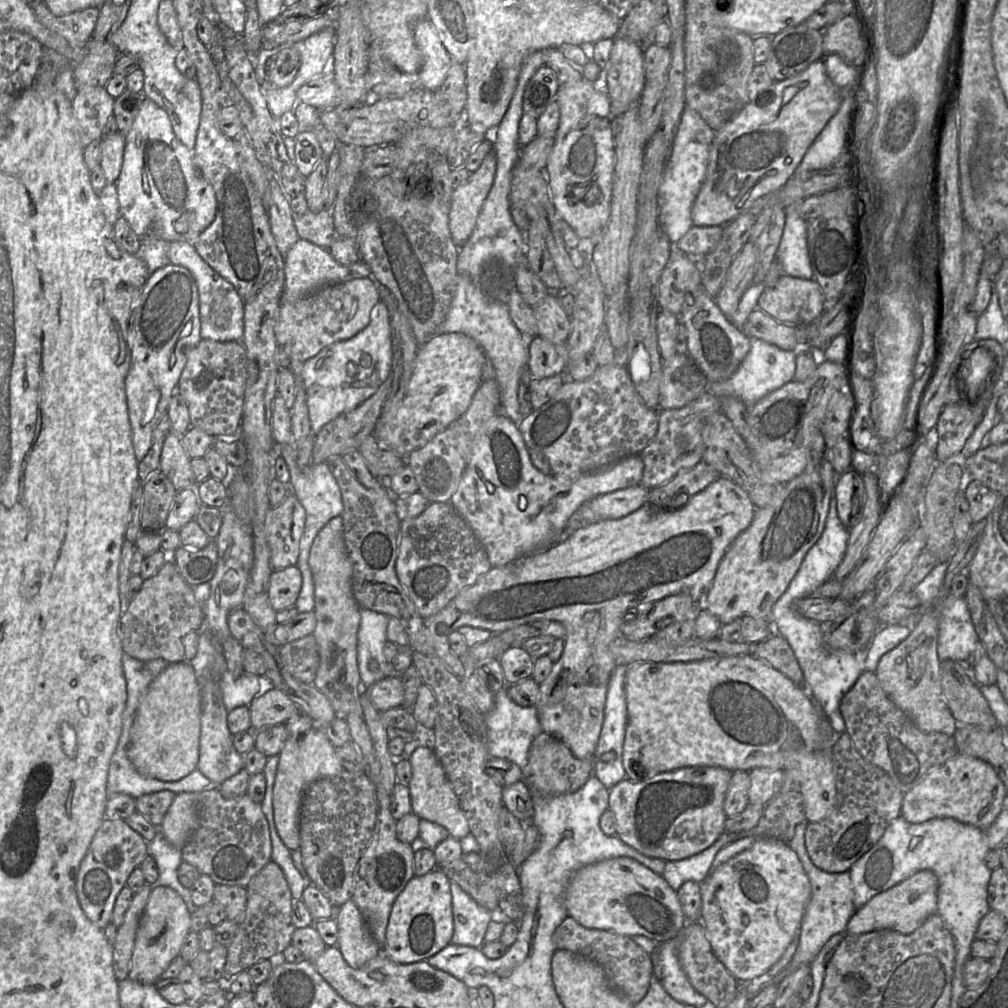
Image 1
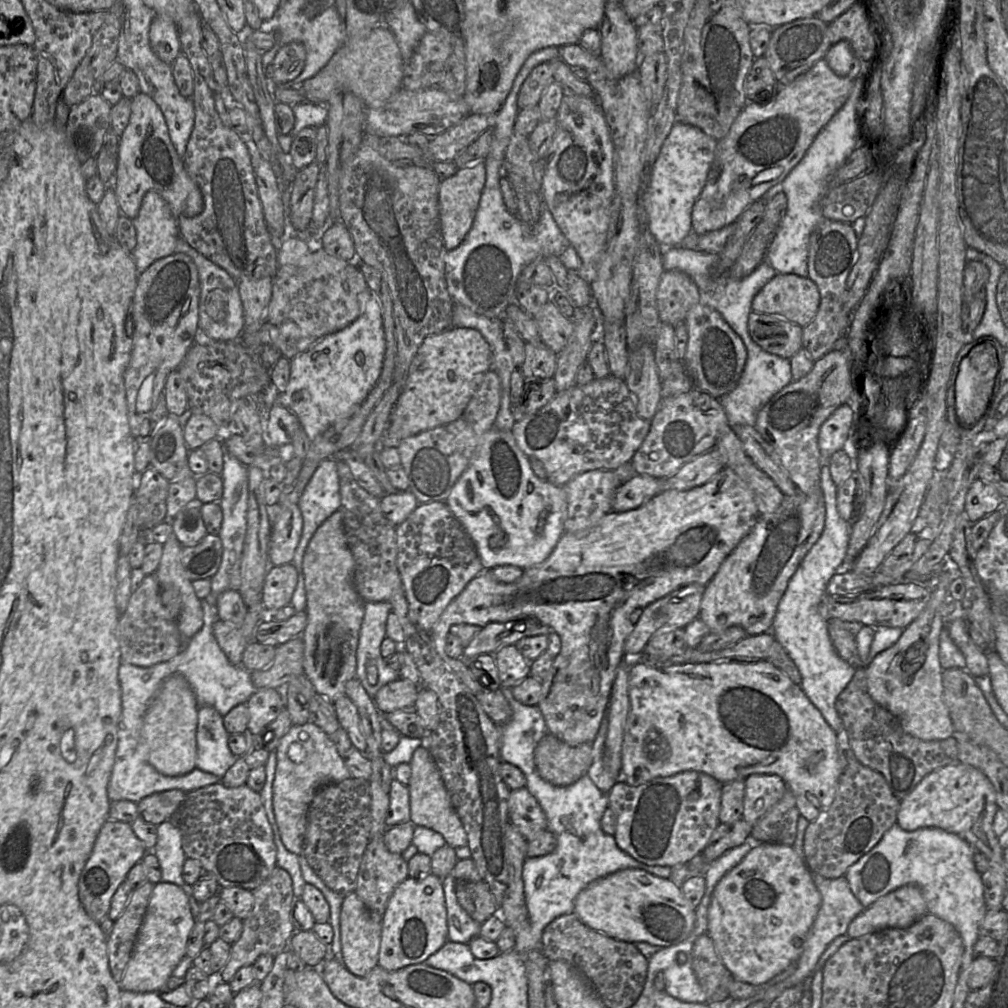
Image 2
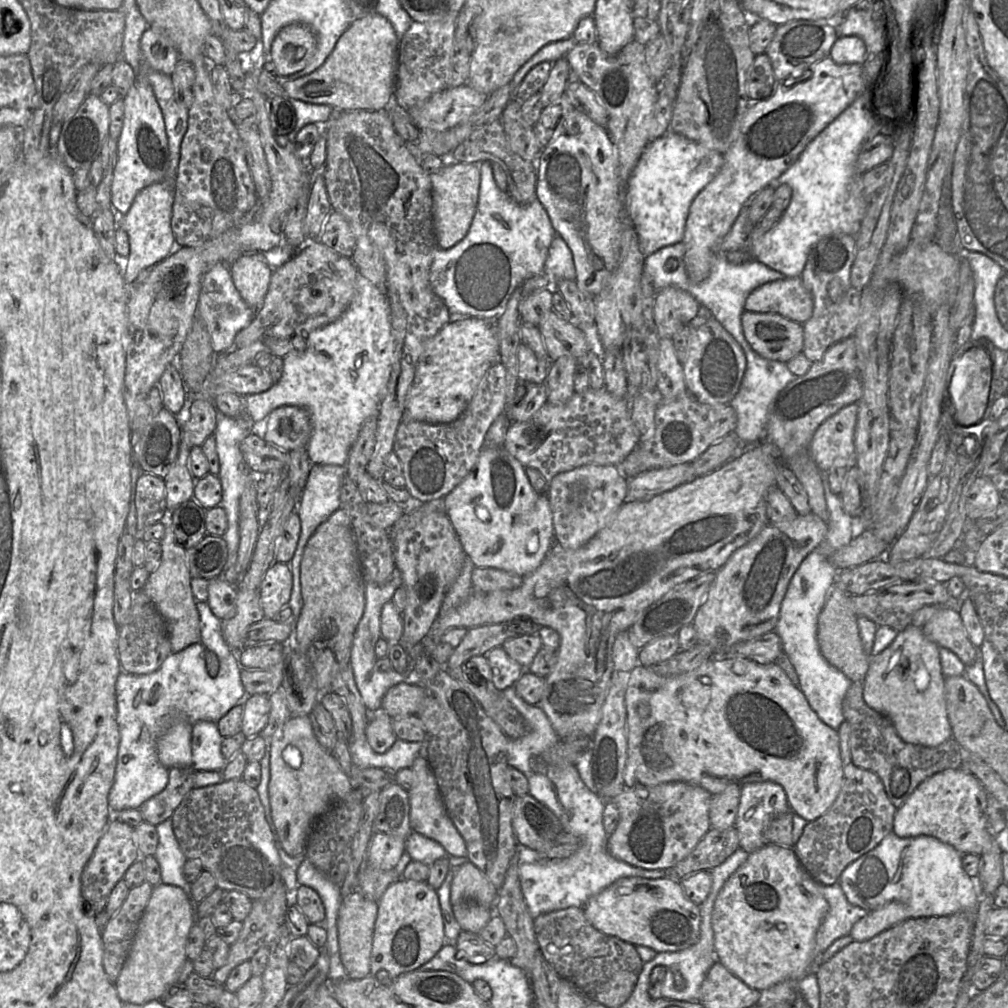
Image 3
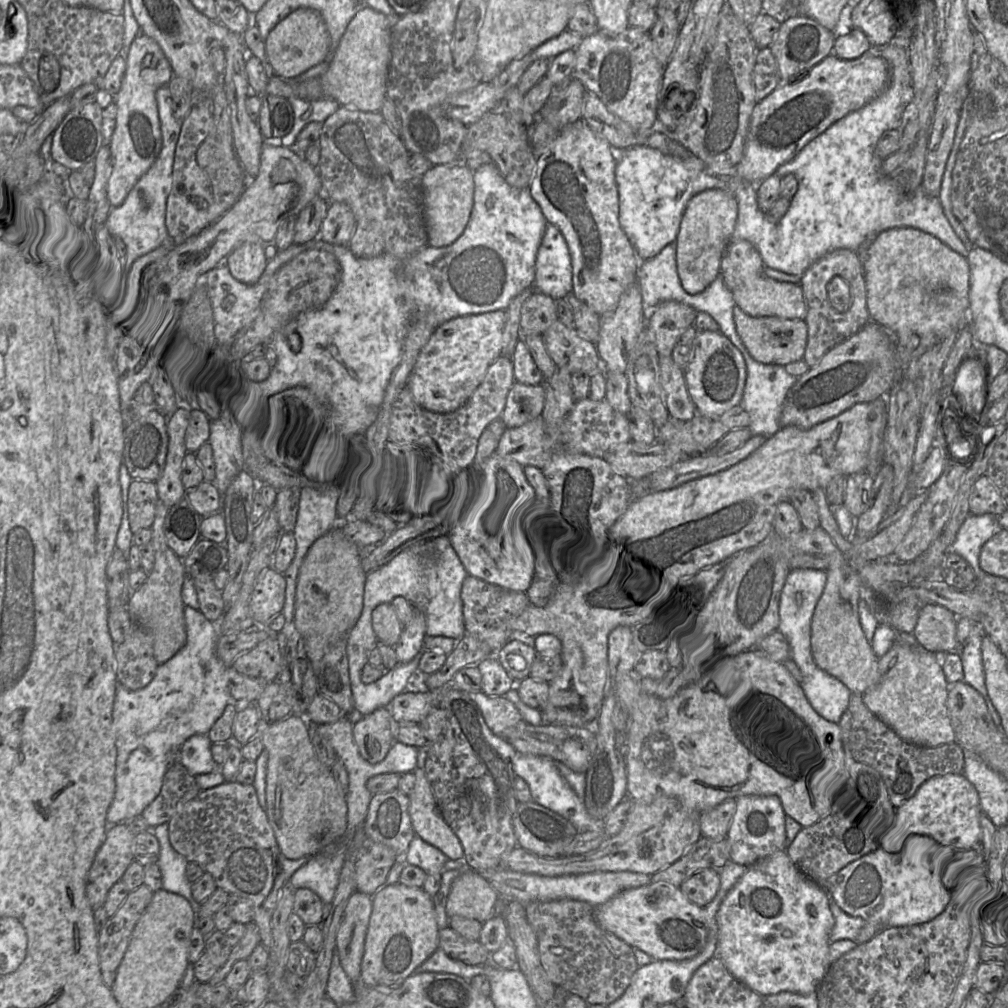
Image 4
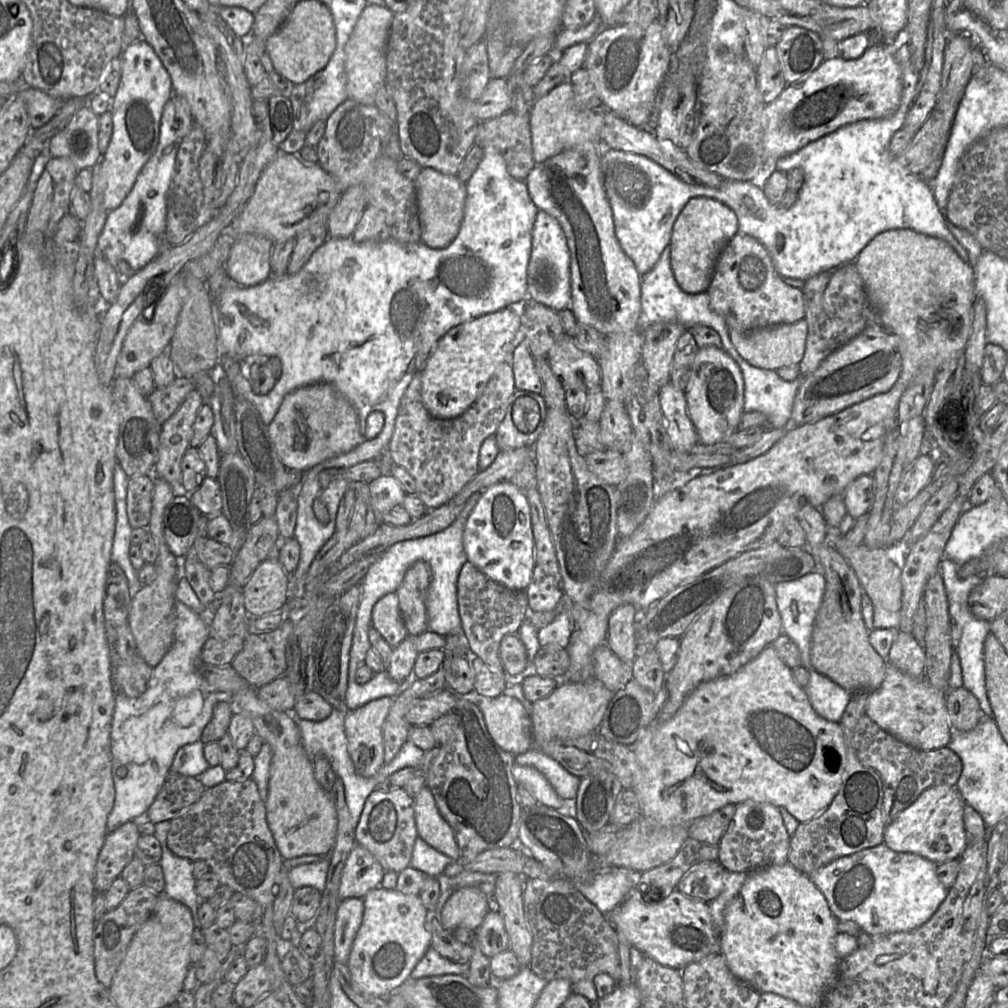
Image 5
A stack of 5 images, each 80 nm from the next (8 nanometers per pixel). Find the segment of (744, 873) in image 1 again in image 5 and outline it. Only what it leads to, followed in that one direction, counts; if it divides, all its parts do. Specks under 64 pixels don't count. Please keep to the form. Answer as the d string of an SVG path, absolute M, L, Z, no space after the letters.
M790 862L783 865L773 865L763 869L756 870L750 874L741 887L739 893L732 900L725 911L725 922L721 936L721 951L725 957L727 965L731 972L742 982L748 984L760 993L774 993L782 997L791 999L800 1005L807 1007L822 1006L826 993L833 986L838 973L838 967L841 958L836 951L836 937L838 933L838 918L832 913L823 893L813 883L810 876L802 873Z

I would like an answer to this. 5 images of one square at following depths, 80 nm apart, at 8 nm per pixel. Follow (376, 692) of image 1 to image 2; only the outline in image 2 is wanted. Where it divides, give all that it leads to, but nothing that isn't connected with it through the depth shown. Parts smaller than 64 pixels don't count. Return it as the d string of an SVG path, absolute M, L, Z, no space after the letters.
M398 679L382 686L373 700L379 712L386 716L396 710L414 709L419 689L409 680Z

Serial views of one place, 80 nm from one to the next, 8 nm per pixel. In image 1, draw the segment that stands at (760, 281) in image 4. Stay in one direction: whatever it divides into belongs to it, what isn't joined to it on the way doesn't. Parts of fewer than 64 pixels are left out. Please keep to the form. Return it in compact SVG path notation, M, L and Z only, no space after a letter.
M781 276L773 287L765 288L757 307L776 320L791 325L806 325L818 320L823 313L824 295L820 285L814 280Z

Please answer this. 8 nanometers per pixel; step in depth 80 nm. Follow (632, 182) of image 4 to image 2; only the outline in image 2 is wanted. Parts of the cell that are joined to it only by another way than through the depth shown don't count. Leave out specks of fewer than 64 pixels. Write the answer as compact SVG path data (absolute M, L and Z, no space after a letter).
M676 121L665 139L644 193L651 233L662 247L679 246L692 230L692 209L714 161L717 141L700 128Z

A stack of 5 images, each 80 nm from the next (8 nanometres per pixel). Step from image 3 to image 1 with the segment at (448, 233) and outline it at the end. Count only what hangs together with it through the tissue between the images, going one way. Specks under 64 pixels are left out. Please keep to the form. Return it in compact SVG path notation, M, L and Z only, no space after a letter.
M490 151L467 181L456 186L453 191L449 209L449 230L458 247L467 241L475 226L477 216L493 184L496 166L496 156Z

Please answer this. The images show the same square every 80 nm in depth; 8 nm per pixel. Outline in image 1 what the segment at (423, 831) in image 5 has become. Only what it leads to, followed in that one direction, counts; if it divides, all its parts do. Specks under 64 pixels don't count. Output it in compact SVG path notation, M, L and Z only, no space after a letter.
M417 747L409 758L412 776L408 783L411 812L420 819L435 822L447 829L449 835L460 840L470 833L468 821L449 782L444 768L429 747Z

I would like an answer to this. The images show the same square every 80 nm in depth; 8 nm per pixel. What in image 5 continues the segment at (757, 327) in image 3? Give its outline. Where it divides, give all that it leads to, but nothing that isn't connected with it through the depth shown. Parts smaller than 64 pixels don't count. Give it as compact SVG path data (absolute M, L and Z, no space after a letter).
M730 314L725 320L735 350L750 365L776 371L782 367L797 366L801 362L806 347L808 332L805 319L793 324L781 324L755 330L744 329Z

